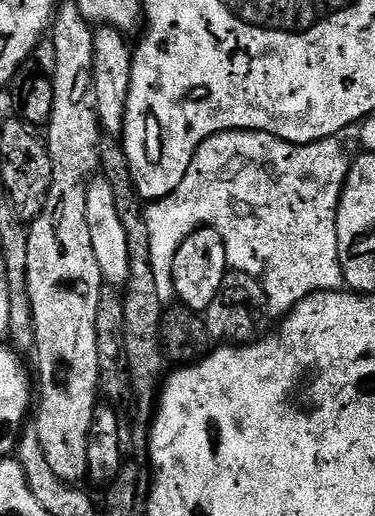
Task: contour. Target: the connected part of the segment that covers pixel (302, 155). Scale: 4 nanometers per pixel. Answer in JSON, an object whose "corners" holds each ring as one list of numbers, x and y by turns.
{"corners":[[227,130,206,139,198,148,198,152,194,152,194,160,190,160,190,168,186,168,186,176,182,176,182,184,178,184,178,188,173,194,159,198,157,202,151,203,144,211,144,219,150,232,150,260,152,261,154,280,158,284,160,301,165,304,173,301,172,265,174,264,174,256,178,252,182,240,186,240,186,236,190,236,201,228,211,228,219,232,226,244,229,267,235,273,249,274,258,279,264,289,264,301,267,309,271,313,273,310,277,316,290,313,302,300,306,300,306,296,317,294,323,290,341,289,344,286,344,277,338,260,337,206,340,203,345,178,348,175,350,156,346,154,339,142,340,140,335,137,311,142,310,145,294,145,292,142,284,142,272,134,264,134,260,130]]}

